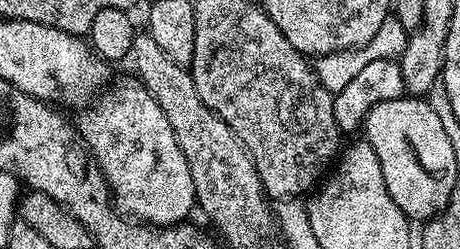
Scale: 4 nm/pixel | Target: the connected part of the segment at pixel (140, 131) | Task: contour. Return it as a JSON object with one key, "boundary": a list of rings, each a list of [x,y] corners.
{"boundary":[[[137,78],[130,79],[112,83],[94,103],[84,107],[77,131],[90,159],[102,170],[114,203],[136,221],[170,228],[184,223],[190,217],[187,215],[196,211],[193,174],[189,174],[189,162],[181,154],[169,118],[147,87]]]}

